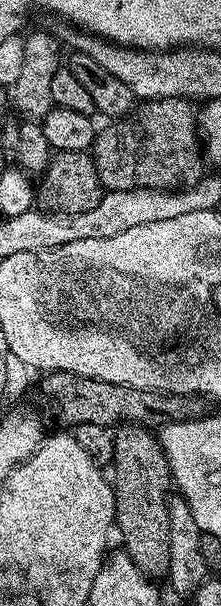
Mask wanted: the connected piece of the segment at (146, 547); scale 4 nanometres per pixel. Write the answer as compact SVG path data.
M122 424L113 439L111 484L115 499L114 528L119 531L122 550L146 576L166 576L170 565L169 498L173 489L169 460L158 436L142 425Z

